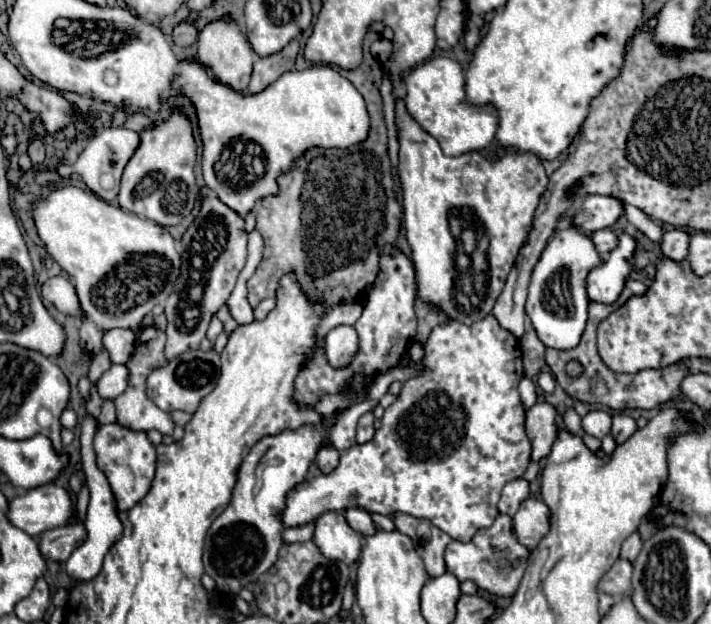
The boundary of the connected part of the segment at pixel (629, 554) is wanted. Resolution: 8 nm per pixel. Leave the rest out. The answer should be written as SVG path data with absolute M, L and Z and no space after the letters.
M634 531L634 533L622 543L622 557L628 559L628 561L634 561L634 559L638 557L640 549L642 549L642 537L640 537L638 531Z

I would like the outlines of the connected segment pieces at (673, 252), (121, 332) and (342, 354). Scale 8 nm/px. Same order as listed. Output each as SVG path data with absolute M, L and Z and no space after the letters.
M684 229L666 231L664 239L662 239L662 253L666 257L672 257L672 259L680 261L688 255L688 241L690 241L690 235Z
M108 329L104 331L102 345L108 349L112 363L126 363L132 355L132 345L136 341L136 335L132 329Z
M338 325L324 339L324 353L332 367L344 369L358 353L358 333L350 325Z

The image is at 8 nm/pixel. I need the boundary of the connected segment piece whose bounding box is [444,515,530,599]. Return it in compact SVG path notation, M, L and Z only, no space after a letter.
M498 515L490 527L478 529L468 543L452 541L444 555L448 571L454 573L458 581L470 579L478 585L478 589L490 593L492 597L502 597L502 599L510 599L516 593L520 577L524 573L524 559L528 561L528 557L530 549L516 539L512 531L512 517L508 515Z

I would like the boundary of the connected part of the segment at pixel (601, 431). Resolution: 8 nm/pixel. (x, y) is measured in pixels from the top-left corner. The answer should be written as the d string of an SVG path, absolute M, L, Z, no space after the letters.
M590 411L582 417L584 433L594 435L598 439L602 439L604 435L610 433L610 425L612 425L612 417L606 411Z

